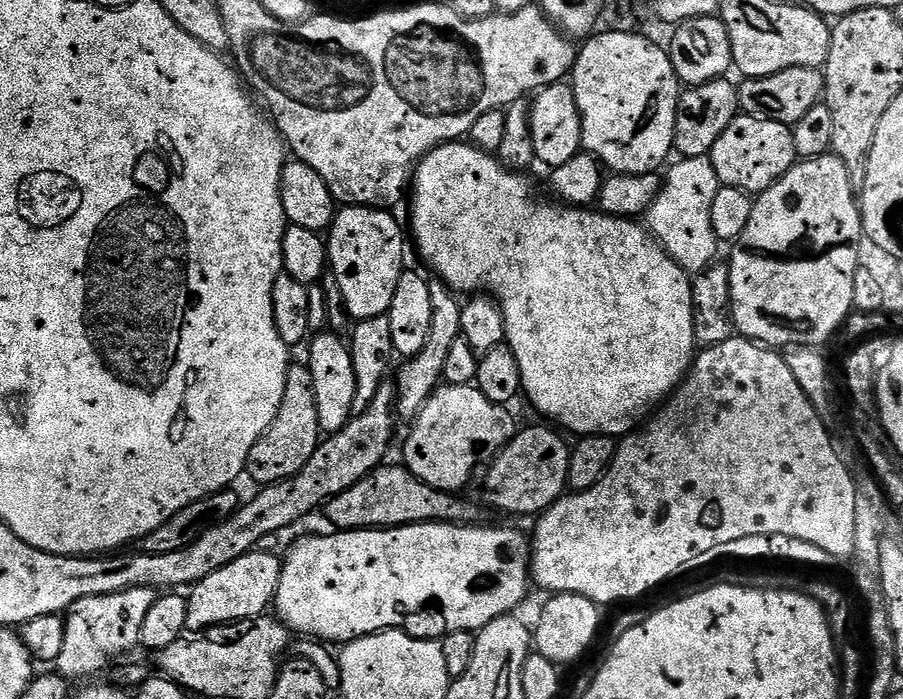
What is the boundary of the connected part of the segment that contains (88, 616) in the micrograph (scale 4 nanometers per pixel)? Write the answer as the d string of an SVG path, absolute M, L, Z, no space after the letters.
M127 588L118 594L102 594L74 602L66 616L62 654L56 659L59 675L92 676L100 668L100 656L120 656L140 642L142 618L154 606L158 592L154 588Z

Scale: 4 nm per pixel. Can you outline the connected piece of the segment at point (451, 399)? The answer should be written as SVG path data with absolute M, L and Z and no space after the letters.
M444 384L433 392L409 427L413 428L404 444L403 467L434 490L456 494L464 490L460 488L467 489L473 483L476 467L495 460L500 449L516 435L518 425L508 411L505 405L490 402L490 398L473 385Z

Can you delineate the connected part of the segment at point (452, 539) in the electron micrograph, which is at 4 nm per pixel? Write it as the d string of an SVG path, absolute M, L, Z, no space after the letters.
M435 522L431 524L403 524L401 528L358 528L355 530L332 530L329 531L329 536L304 536L301 540L296 540L292 544L292 549L288 552L288 557L283 557L280 565L280 577L278 578L278 588L276 590L276 599L274 601L274 612L280 621L285 624L293 633L301 632L304 636L317 636L320 640L329 640L330 643L336 644L335 646L343 646L351 642L351 640L357 640L363 636L369 636L375 632L387 632L389 630L396 630L401 627L400 624L407 616L416 616L419 612L424 612L424 628L429 637L443 638L448 635L449 632L471 632L473 634L480 631L481 628L485 628L491 620L497 620L500 616L507 616L517 611L516 607L523 602L528 596L528 588L530 589L530 540L527 535L523 536L520 532L515 532L512 528L480 528L479 523L474 524L437 524Z

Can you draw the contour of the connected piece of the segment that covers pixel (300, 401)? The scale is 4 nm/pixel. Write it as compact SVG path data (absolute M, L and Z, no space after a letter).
M289 363L286 390L282 390L282 406L278 406L278 414L274 414L274 422L270 422L262 438L258 438L258 442L254 442L250 450L246 469L247 479L257 480L257 485L267 486L298 474L302 466L310 462L321 439L318 402L314 402L314 378L307 363Z

